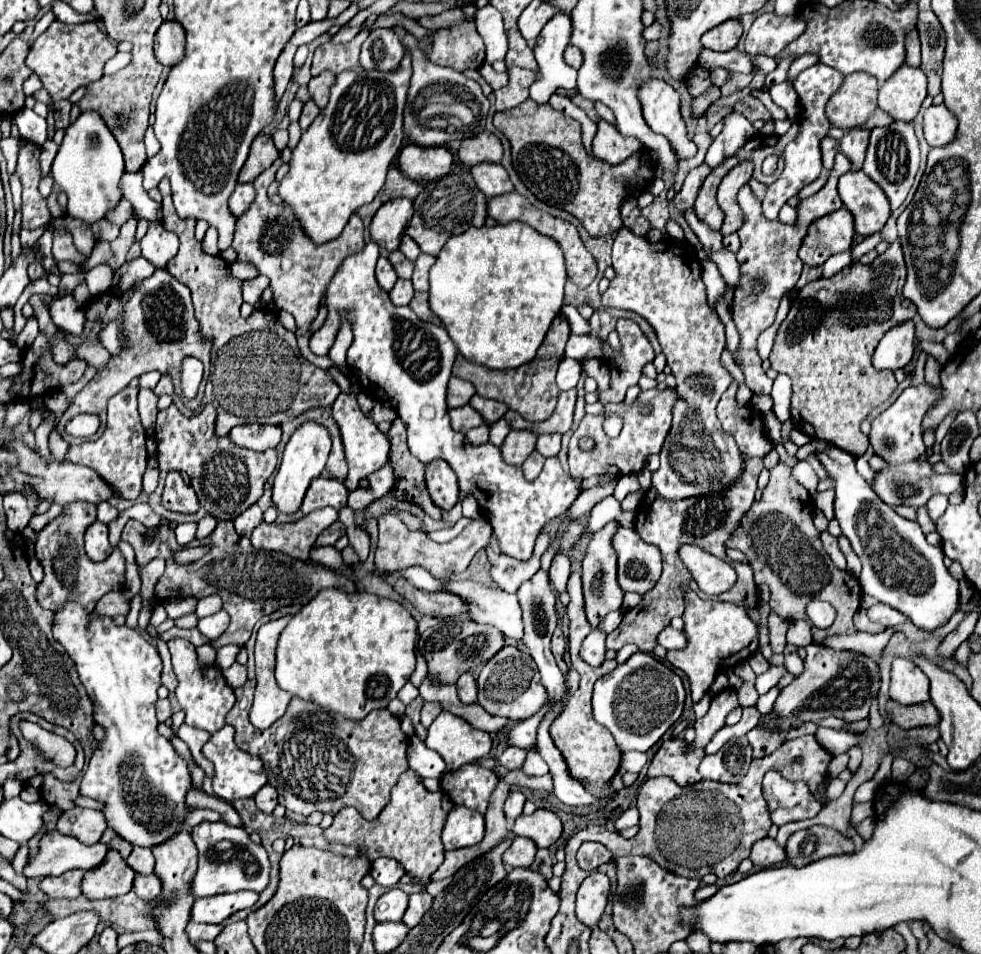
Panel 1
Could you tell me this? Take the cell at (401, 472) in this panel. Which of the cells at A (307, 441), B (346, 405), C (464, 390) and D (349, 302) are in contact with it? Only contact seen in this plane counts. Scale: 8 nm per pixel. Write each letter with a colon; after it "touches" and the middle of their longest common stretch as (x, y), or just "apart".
A: apart
B: touches (389, 447)
C: apart
D: touches (408, 445)

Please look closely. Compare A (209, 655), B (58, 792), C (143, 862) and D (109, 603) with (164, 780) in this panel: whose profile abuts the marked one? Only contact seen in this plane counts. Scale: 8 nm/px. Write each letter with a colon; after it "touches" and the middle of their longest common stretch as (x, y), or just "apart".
A: apart
B: touches (79, 787)
C: touches (142, 847)
D: touches (102, 614)

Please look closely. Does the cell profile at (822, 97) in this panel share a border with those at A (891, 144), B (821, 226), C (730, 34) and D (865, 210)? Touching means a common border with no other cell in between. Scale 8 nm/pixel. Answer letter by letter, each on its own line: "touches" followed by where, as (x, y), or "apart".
A: apart
B: apart
C: apart
D: apart

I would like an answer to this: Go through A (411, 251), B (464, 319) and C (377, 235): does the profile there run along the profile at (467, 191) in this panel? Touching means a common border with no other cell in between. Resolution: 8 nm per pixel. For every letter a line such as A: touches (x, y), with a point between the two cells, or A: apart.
A: touches (414, 241)
B: touches (459, 234)
C: touches (411, 217)

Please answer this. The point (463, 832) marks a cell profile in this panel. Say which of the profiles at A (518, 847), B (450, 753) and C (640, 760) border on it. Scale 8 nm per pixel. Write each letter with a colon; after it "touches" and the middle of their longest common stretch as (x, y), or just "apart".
A: apart
B: apart
C: apart

